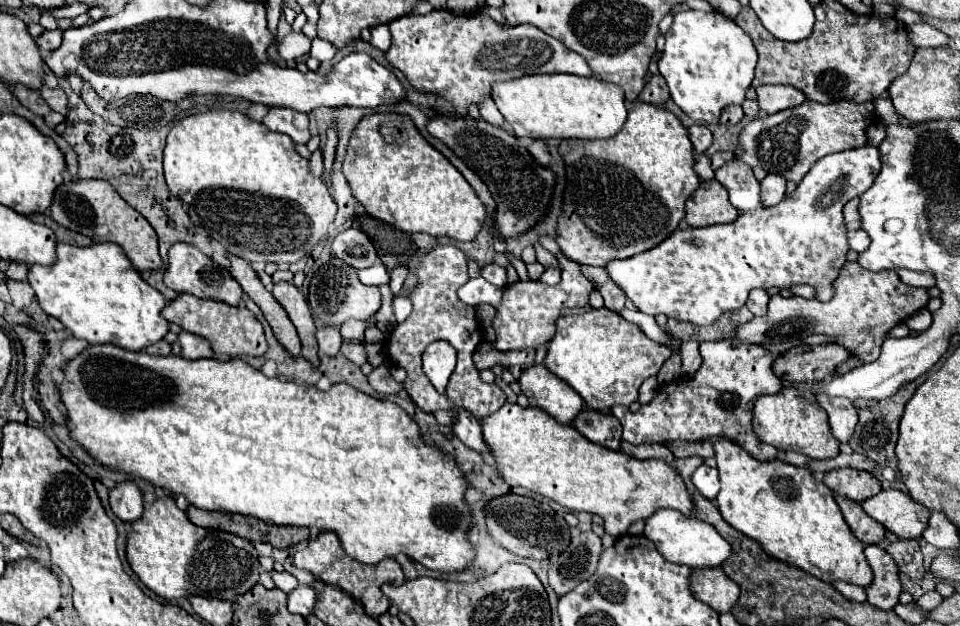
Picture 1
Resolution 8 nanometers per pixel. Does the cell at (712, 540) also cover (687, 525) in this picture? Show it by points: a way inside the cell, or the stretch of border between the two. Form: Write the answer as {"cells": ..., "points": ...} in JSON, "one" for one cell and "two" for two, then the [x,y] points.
{"cells":"one","points":[[704,545]]}

